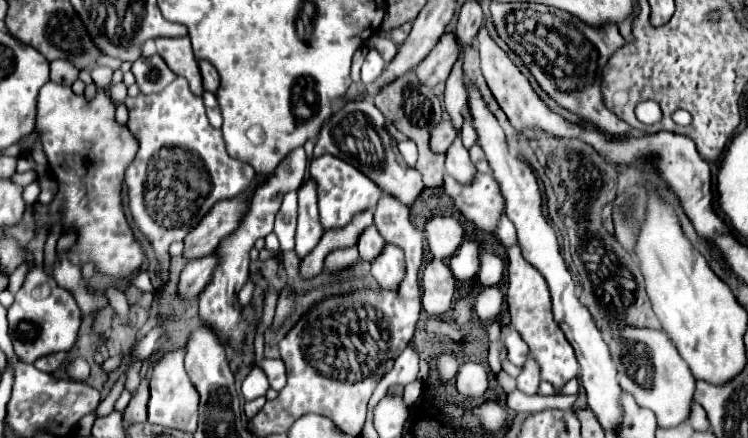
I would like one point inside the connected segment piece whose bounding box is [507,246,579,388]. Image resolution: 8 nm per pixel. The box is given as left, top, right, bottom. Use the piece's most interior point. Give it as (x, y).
(529, 301)

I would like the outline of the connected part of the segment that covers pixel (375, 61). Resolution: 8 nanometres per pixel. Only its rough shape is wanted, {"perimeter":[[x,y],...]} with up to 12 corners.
{"perimeter":[[369,52],[361,68],[361,80],[371,86],[383,72],[385,60]]}

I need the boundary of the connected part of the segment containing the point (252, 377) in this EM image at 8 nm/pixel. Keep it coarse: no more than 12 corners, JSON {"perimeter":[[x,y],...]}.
{"perimeter":[[259,366],[241,386],[245,400],[265,396],[269,382]]}

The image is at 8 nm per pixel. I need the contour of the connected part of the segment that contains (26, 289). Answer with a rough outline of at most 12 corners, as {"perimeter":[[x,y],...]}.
{"perimeter":[[41,268],[7,310],[13,348],[33,364],[67,352],[81,316]]}

